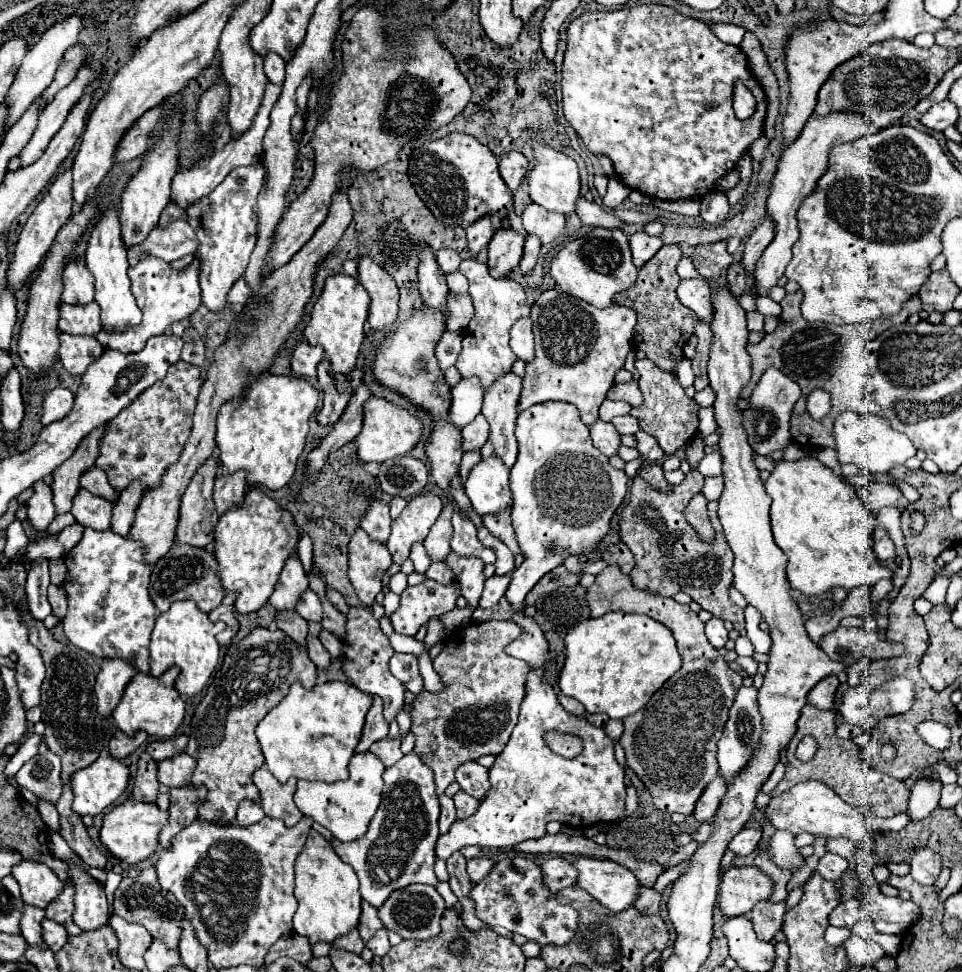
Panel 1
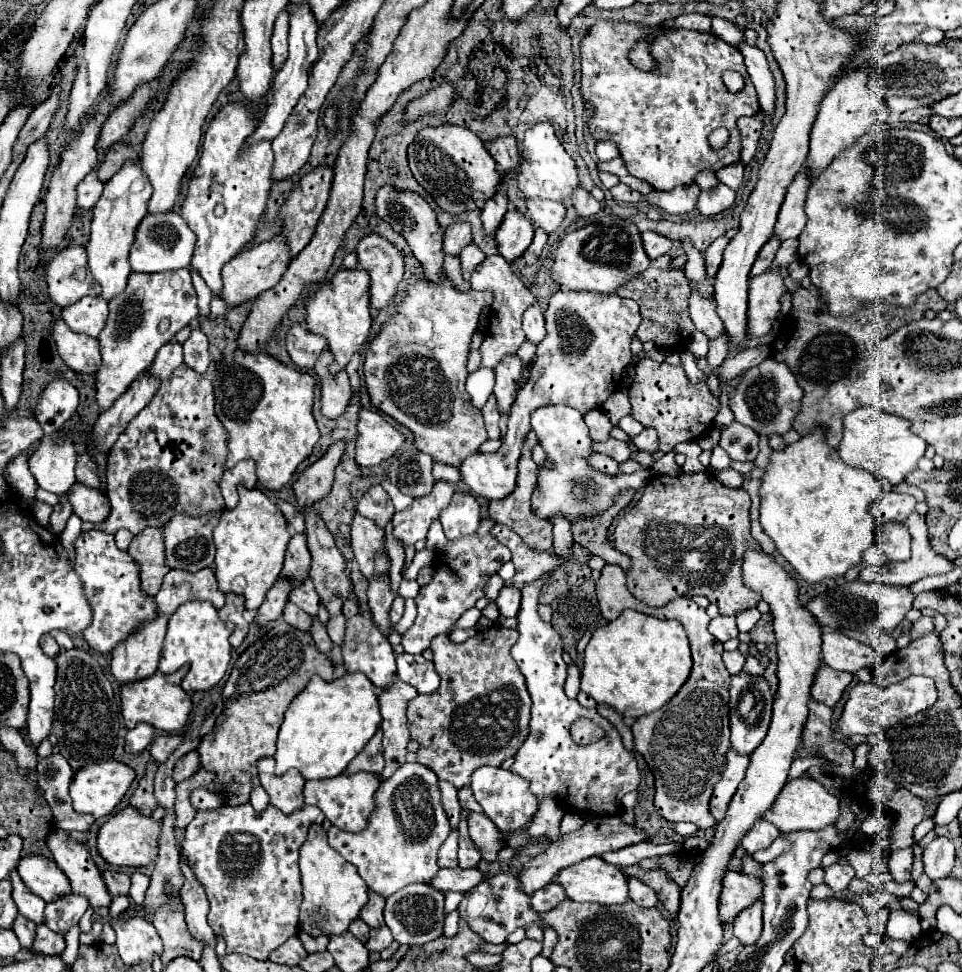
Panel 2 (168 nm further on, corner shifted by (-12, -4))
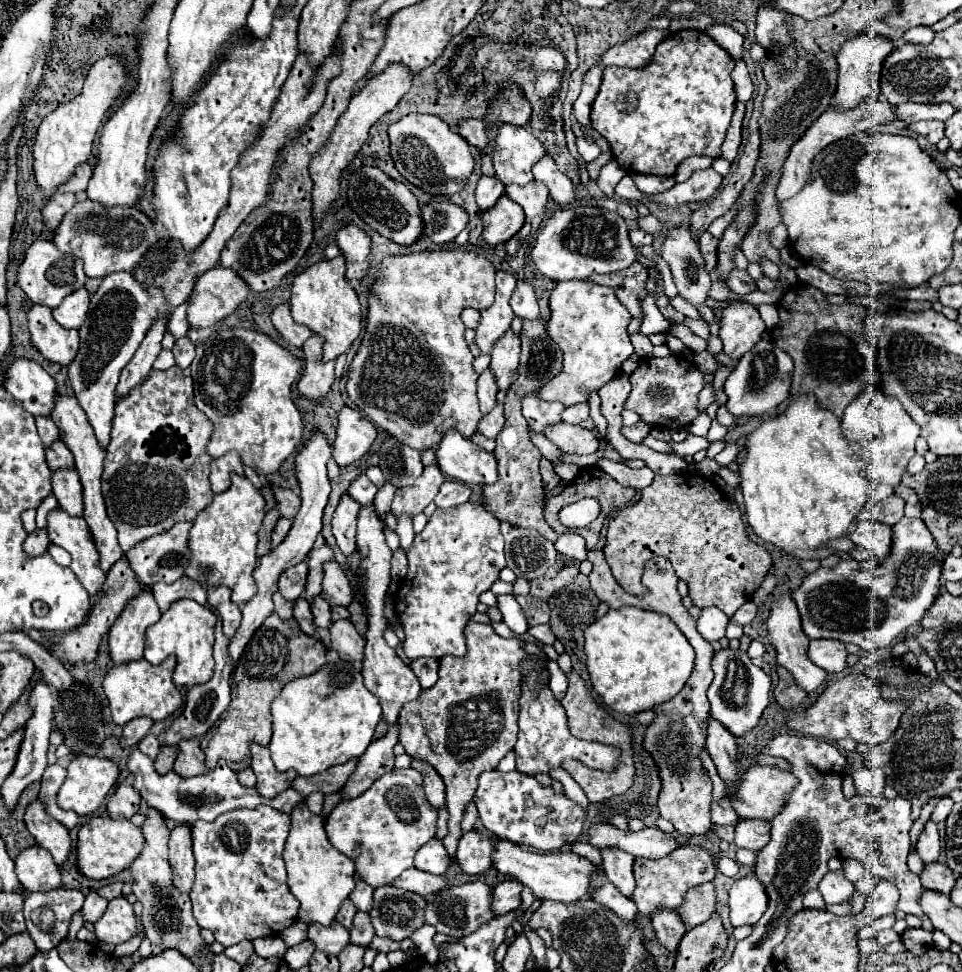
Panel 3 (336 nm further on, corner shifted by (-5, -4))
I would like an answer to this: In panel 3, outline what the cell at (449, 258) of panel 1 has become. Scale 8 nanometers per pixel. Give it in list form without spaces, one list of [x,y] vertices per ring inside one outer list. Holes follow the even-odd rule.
[[[430,197],[428,203],[420,205],[424,235],[434,243],[450,243],[466,227],[468,213],[444,197]]]

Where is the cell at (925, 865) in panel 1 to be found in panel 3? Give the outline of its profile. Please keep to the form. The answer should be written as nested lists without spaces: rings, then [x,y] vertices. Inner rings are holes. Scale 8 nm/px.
[[[928,821],[918,837],[918,843],[916,843],[916,851],[918,855],[922,857],[924,863],[932,863],[938,859],[940,855],[940,839],[938,839],[938,829],[936,829],[936,823]]]

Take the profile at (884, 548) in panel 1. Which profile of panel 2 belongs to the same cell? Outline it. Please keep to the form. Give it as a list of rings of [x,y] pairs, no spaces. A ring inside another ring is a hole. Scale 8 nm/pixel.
[[[883,523],[877,527],[877,547],[889,561],[907,561],[911,557],[911,537],[901,523]]]

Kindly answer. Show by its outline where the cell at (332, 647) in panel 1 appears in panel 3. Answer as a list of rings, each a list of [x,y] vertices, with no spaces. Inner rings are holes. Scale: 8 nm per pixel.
[[[320,595],[312,601],[312,615],[316,627],[330,627],[330,605]]]

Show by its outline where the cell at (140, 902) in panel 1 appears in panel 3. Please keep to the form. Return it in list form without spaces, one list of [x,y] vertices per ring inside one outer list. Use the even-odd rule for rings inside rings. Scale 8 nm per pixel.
[[[218,615],[218,623],[216,623],[214,633],[216,633],[216,643],[214,643],[216,671],[214,671],[214,677],[208,683],[194,685],[194,689],[188,691],[188,695],[186,695],[186,707],[178,715],[178,719],[174,719],[174,723],[168,727],[168,731],[164,733],[164,743],[176,745],[184,737],[200,739],[218,721],[218,717],[226,711],[226,707],[230,703],[230,673],[232,673],[232,665],[230,665],[230,659],[228,659],[228,649],[226,649],[228,647],[228,639],[222,633],[222,619],[220,619],[220,615]]]

